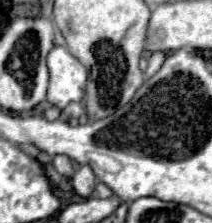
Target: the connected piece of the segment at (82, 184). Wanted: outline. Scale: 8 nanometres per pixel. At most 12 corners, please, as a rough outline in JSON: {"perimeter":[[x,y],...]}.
{"perimeter":[[89,166],[75,172],[71,184],[75,194],[89,198],[97,178]]}

